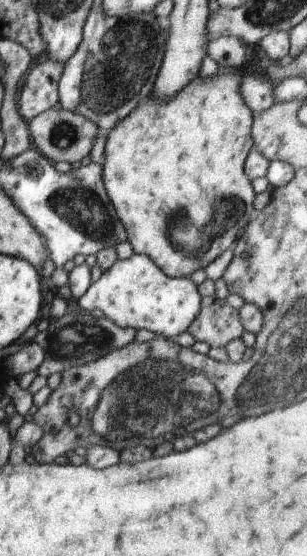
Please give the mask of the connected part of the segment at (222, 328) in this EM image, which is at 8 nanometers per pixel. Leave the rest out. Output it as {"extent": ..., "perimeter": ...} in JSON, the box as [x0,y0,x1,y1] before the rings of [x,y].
{"extent":[187,295,245,347],"perimeter":[[[216,295],[201,297],[201,309],[187,330],[197,341],[211,347],[226,346],[245,331],[238,310]]]}

